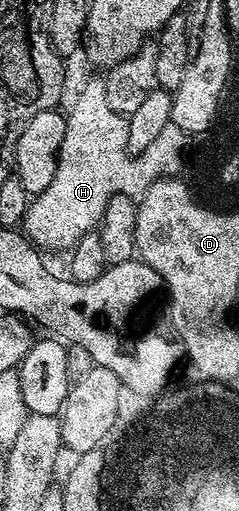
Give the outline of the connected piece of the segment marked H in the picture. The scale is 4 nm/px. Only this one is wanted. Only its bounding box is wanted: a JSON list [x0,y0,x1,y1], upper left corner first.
[22,81,145,250]

